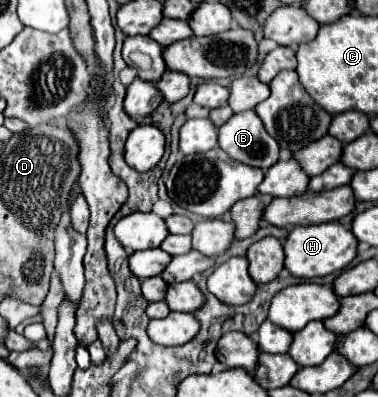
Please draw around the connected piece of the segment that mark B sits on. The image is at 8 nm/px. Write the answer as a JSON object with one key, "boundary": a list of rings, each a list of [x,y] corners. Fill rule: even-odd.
{"boundary":[[[255,111],[235,113],[227,123],[217,127],[219,147],[235,161],[267,169],[279,159],[277,141],[265,131]]]}

